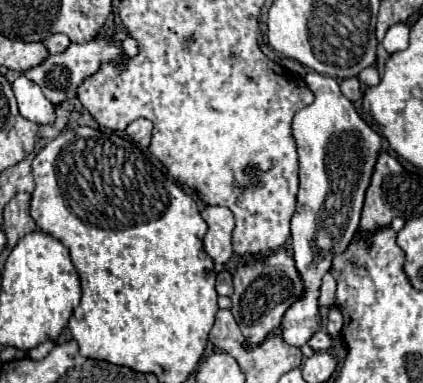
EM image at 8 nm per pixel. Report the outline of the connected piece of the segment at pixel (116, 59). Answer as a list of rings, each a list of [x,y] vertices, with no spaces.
[[[100,31],[92,41],[88,43],[70,43],[62,53],[56,53],[56,55],[48,55],[40,65],[24,71],[24,77],[34,81],[42,93],[46,95],[46,99],[54,105],[60,105],[60,103],[66,103],[70,99],[76,97],[76,91],[78,87],[88,79],[92,77],[94,73],[100,71],[100,67],[104,63],[112,63],[112,65],[126,65],[128,57],[124,55],[124,49],[122,49],[122,43],[112,35],[112,33],[104,33]]]

